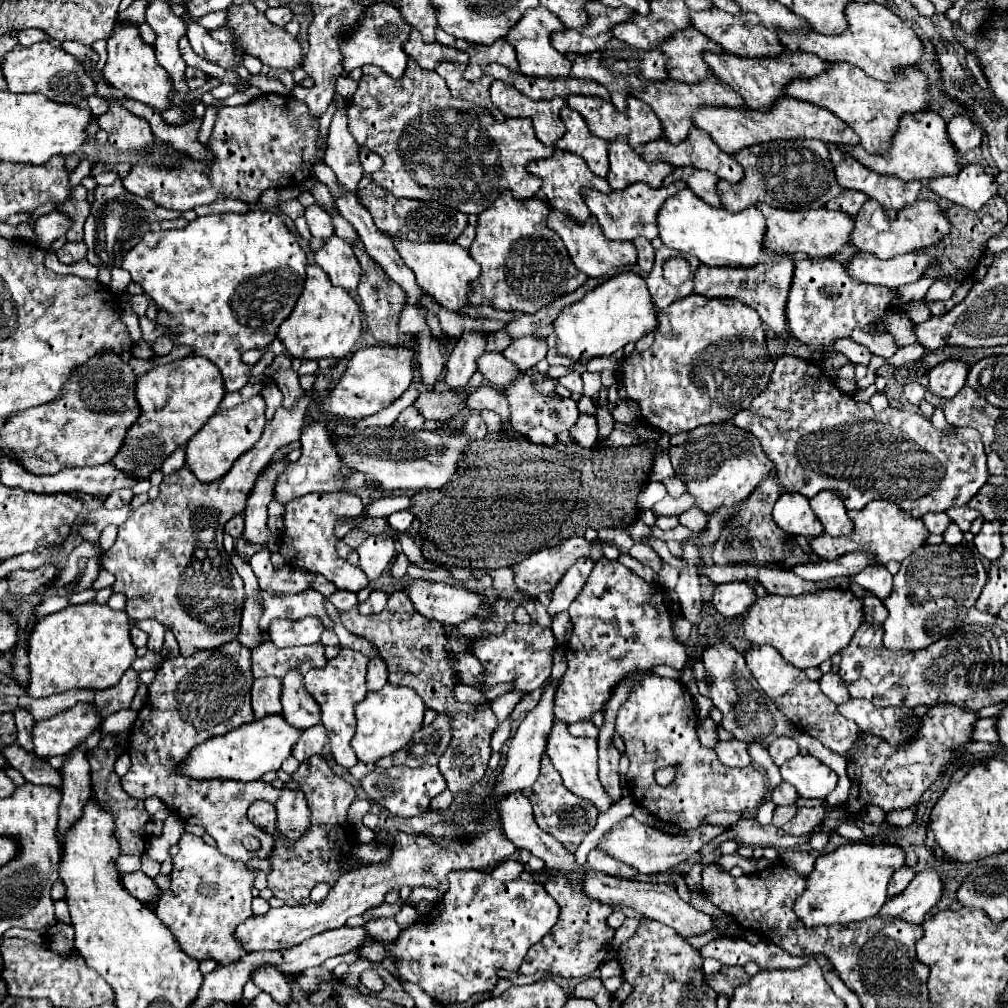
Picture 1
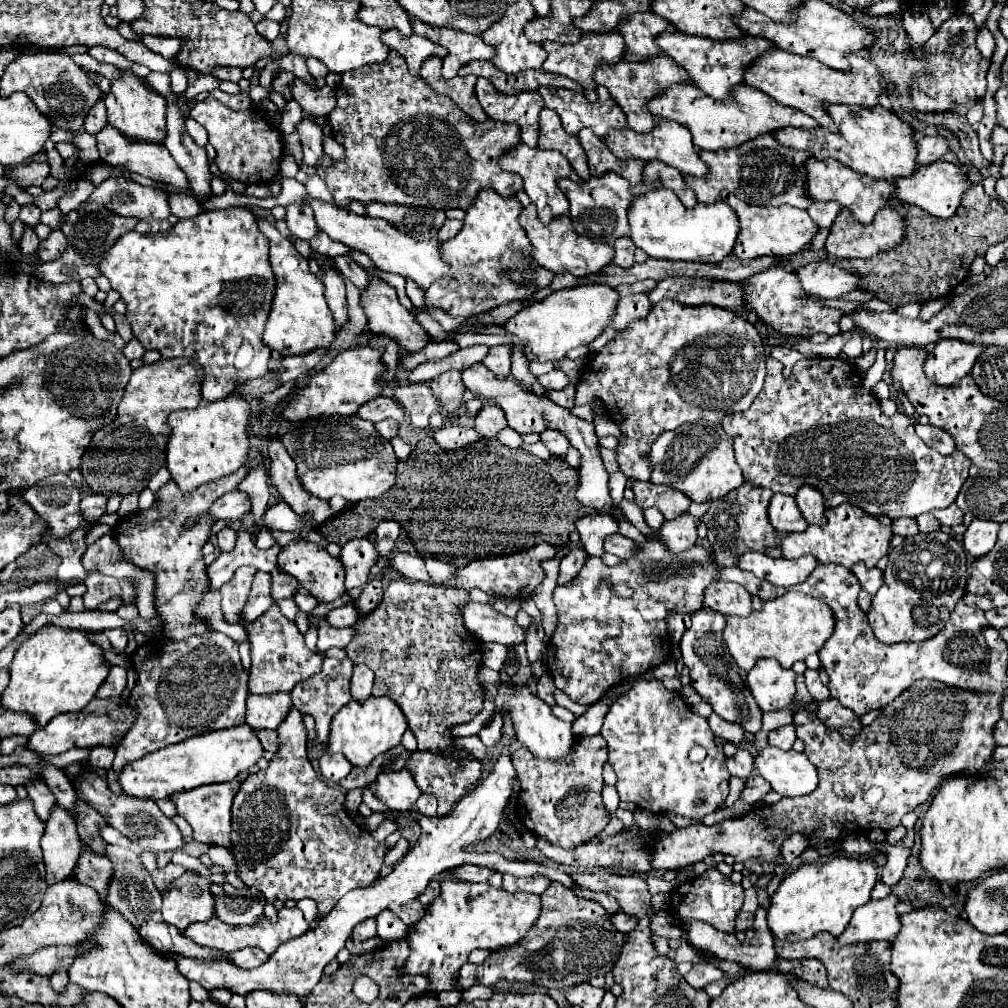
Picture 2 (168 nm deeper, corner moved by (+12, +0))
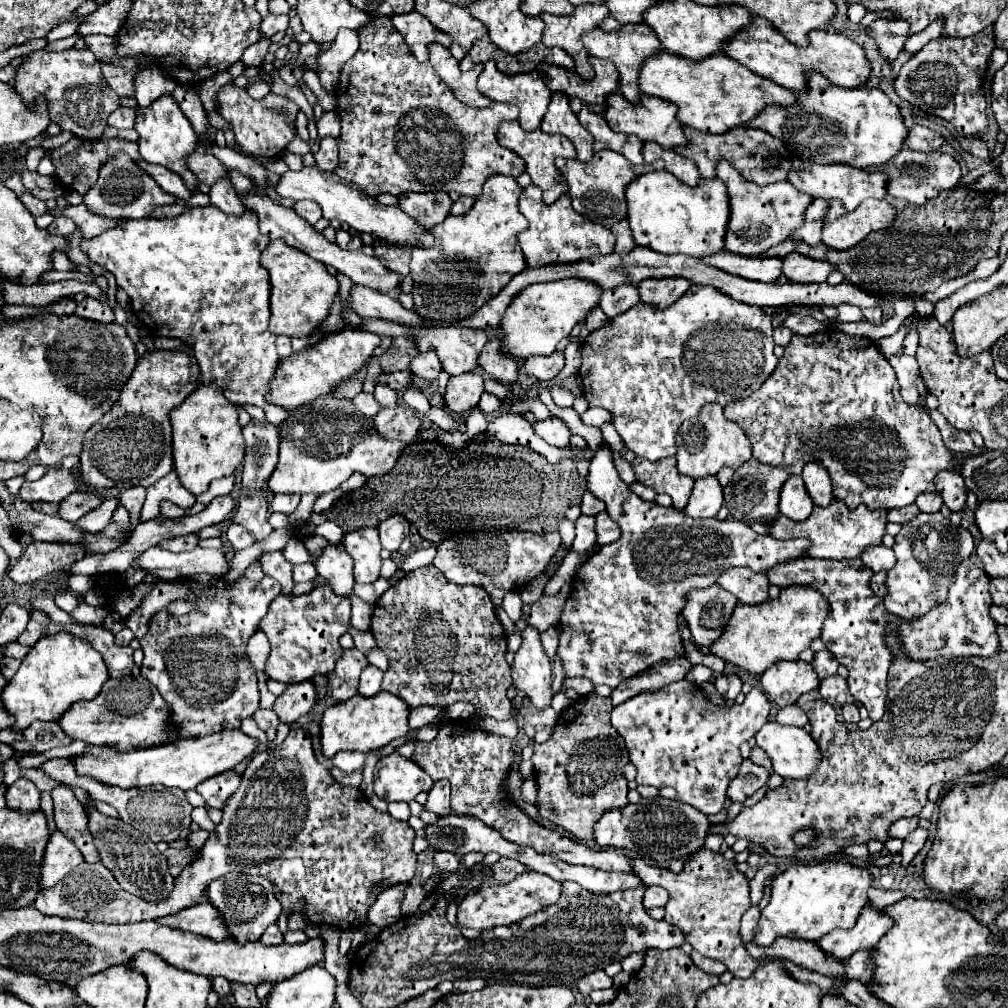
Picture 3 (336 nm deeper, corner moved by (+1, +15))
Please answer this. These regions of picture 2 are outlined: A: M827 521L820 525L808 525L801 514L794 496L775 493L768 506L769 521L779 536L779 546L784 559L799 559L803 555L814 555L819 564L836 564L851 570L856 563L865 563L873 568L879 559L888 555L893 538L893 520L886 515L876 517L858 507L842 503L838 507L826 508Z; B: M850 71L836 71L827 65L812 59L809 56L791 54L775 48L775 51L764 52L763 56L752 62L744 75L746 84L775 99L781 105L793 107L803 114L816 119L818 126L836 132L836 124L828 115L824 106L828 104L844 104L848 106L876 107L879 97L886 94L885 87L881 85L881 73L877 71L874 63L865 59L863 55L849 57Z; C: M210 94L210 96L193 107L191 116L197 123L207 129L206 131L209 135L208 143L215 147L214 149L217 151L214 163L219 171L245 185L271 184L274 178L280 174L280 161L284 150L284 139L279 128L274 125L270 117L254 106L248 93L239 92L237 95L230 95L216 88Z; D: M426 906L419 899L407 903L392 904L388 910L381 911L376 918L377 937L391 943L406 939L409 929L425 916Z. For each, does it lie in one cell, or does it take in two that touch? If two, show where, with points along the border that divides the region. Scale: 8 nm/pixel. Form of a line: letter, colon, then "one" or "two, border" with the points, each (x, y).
A: two, border (808, 525), (805, 530), (780, 535)
B: one
C: two, border (209, 96), (216, 98), (231, 109), (248, 109), (253, 106)
D: two, border (388, 910), (392, 910), (410, 927)

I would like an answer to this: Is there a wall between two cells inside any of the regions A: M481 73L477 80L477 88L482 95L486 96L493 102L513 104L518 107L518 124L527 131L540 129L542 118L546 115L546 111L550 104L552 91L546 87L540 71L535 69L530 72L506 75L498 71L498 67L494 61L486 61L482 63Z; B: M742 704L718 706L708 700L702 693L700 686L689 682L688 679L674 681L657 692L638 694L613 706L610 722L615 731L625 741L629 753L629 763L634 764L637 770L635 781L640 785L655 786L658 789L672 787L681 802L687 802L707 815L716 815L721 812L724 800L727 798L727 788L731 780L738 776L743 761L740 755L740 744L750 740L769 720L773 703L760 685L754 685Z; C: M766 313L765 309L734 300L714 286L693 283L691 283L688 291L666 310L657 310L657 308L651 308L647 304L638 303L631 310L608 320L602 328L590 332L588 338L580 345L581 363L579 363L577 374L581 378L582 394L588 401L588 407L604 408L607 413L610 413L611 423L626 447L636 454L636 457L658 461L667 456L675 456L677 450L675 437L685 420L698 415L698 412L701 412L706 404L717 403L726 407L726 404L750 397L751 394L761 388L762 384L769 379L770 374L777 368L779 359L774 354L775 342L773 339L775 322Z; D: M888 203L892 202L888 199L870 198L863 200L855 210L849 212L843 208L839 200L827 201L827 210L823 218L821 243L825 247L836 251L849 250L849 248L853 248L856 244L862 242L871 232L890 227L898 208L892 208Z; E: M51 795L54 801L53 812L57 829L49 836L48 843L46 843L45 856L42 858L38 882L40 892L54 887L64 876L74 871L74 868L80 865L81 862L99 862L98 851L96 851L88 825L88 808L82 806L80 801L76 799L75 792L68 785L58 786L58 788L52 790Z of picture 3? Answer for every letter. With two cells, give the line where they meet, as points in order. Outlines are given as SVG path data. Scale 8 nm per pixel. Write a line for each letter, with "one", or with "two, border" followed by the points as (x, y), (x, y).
A: one
B: one
C: one
D: one
E: two, border (56, 829), (59, 829), (71, 841), (84, 860)

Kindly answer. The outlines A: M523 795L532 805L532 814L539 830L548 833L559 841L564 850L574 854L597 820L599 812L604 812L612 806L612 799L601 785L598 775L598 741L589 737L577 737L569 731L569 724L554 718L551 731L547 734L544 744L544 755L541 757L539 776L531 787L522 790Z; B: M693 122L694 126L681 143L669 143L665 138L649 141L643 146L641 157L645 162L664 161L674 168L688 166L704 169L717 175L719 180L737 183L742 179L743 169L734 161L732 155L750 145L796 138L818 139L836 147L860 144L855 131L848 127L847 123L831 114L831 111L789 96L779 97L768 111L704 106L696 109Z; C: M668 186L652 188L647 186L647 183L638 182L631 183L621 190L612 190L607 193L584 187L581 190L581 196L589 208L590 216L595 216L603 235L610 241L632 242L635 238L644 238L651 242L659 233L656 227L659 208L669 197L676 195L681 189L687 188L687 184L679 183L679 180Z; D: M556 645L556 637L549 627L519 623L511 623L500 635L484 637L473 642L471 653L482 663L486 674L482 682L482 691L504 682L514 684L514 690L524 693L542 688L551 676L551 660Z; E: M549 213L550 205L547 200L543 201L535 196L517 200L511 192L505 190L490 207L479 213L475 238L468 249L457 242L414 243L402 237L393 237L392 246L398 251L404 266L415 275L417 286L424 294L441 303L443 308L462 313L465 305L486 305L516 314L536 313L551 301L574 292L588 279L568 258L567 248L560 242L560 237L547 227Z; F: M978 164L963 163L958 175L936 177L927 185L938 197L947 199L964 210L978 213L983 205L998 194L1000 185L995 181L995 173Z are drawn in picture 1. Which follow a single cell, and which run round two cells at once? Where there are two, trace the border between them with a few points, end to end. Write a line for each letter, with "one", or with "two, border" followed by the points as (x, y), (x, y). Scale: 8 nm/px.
A: two, border (544, 753), (551, 765), (560, 774), (562, 782), (572, 792), (589, 800), (599, 811)
B: two, border (693, 126), (703, 130), (721, 150), (731, 155)
C: one
D: one
E: two, border (468, 249), (468, 254), (479, 266), (478, 277), (469, 284), (466, 293), (469, 304)
F: one

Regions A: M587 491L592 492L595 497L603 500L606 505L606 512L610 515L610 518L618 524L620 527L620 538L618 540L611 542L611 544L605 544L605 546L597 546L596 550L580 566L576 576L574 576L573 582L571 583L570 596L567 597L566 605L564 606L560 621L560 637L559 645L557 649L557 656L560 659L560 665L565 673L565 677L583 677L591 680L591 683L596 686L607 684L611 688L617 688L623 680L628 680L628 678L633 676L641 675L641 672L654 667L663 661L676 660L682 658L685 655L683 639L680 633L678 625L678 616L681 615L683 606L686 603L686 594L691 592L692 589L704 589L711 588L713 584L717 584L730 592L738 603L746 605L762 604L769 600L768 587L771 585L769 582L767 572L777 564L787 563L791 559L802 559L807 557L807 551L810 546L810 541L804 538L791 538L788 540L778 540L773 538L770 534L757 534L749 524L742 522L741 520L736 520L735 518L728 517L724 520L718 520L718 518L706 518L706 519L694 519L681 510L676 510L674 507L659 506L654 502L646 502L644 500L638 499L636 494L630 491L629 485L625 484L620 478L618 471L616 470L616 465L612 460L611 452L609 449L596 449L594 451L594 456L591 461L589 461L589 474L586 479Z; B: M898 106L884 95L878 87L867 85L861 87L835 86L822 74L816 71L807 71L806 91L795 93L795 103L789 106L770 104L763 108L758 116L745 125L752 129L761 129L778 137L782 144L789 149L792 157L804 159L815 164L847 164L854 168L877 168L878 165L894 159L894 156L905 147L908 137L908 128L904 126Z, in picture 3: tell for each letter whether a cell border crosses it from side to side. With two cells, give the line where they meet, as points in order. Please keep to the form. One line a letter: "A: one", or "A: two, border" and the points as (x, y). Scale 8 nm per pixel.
A: two, border (766, 573), (753, 571), (746, 566), (734, 566), (727, 569), (717, 579), (718, 582)
B: one

